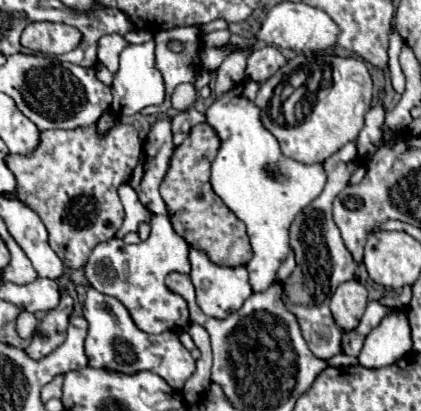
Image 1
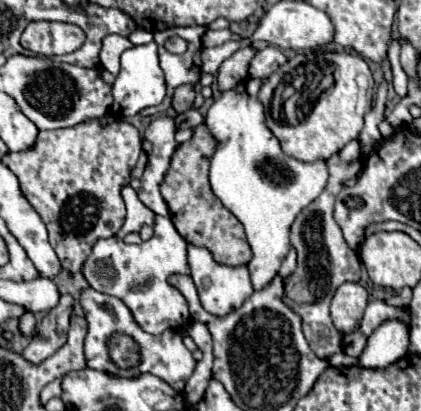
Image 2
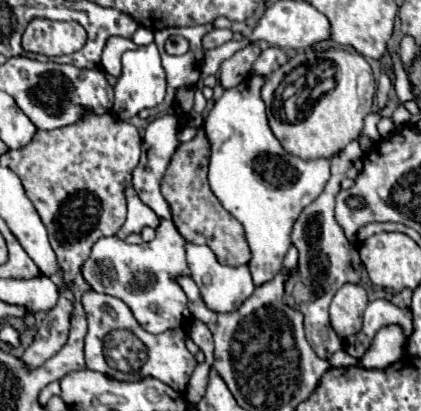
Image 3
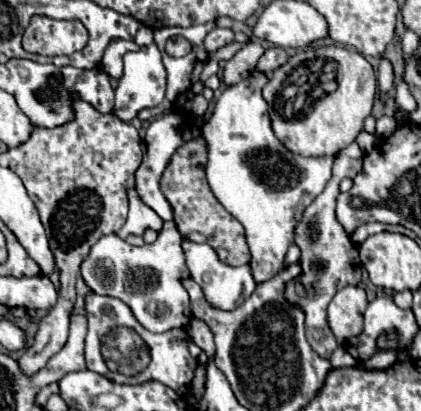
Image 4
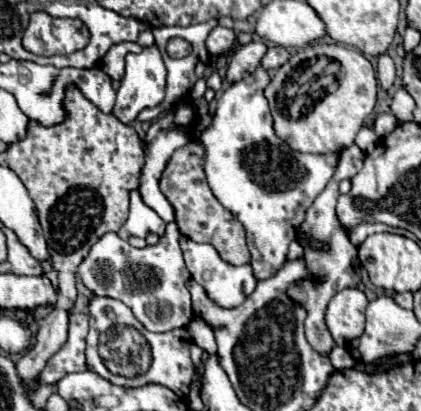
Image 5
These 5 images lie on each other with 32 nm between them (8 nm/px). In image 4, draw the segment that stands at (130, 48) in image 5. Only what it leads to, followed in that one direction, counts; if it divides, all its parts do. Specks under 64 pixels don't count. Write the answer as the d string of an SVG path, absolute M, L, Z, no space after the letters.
M110 40L104 56L102 56L102 70L106 74L122 74L122 56L128 50L136 50L138 46L132 40Z

